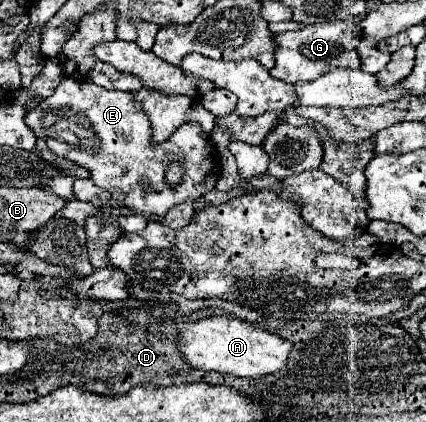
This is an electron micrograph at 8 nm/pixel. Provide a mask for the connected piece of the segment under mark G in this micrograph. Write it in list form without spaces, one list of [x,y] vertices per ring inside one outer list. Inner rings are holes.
[[[330,21],[322,25],[306,25],[298,31],[278,33],[276,35],[276,65],[270,71],[276,79],[286,83],[314,81],[320,75],[326,75],[332,69],[360,69],[360,55],[356,45],[360,43],[360,27],[350,21]]]

